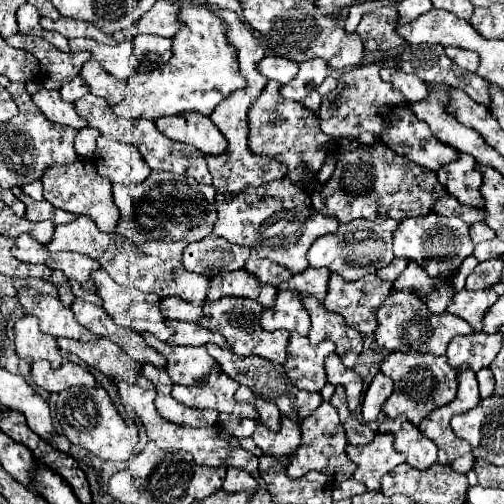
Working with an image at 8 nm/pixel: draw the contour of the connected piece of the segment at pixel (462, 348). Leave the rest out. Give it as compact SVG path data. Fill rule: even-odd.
M475 331L471 335L455 337L445 355L457 371L463 363L469 363L469 367L477 373L479 369L491 365L491 361L497 357L501 345L503 345L503 337L499 333L489 335L483 331L479 331L479 333Z

